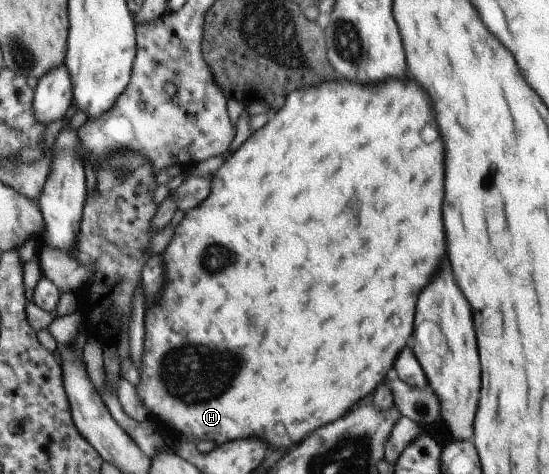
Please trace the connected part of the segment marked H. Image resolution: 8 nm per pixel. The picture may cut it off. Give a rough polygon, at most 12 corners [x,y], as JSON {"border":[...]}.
{"border":[[407,78],[321,81],[161,253],[136,393],[289,448],[445,256]]}

